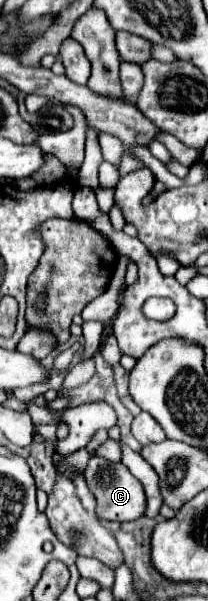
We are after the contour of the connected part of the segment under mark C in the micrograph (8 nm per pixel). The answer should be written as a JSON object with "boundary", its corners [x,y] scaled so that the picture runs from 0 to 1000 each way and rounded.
{"boundary":[[[433,760],[423,777],[404,784],[433,817],[462,824],[462,854],[481,864],[510,867],[644,867],[692,857],[702,850],[702,824],[683,804],[587,774],[587,770],[519,770],[500,760]]]}

